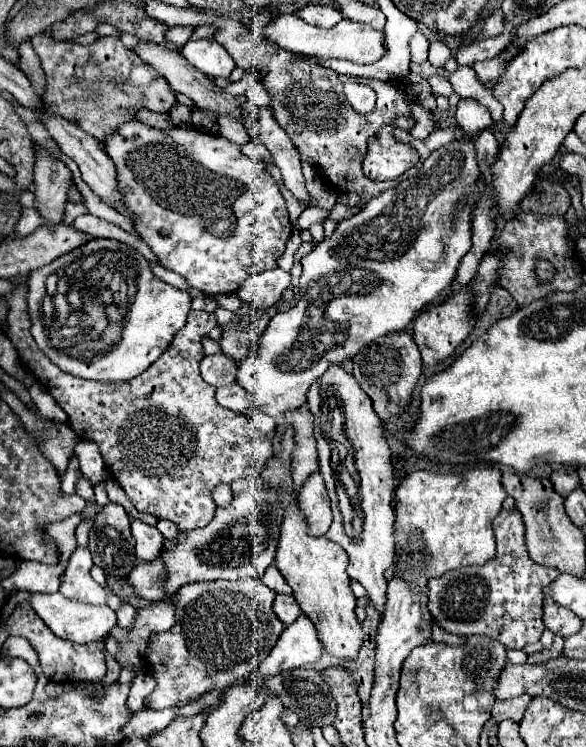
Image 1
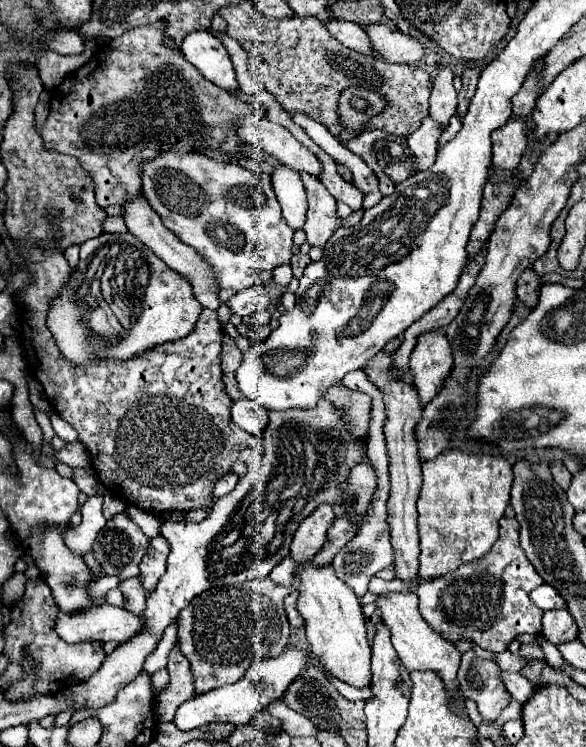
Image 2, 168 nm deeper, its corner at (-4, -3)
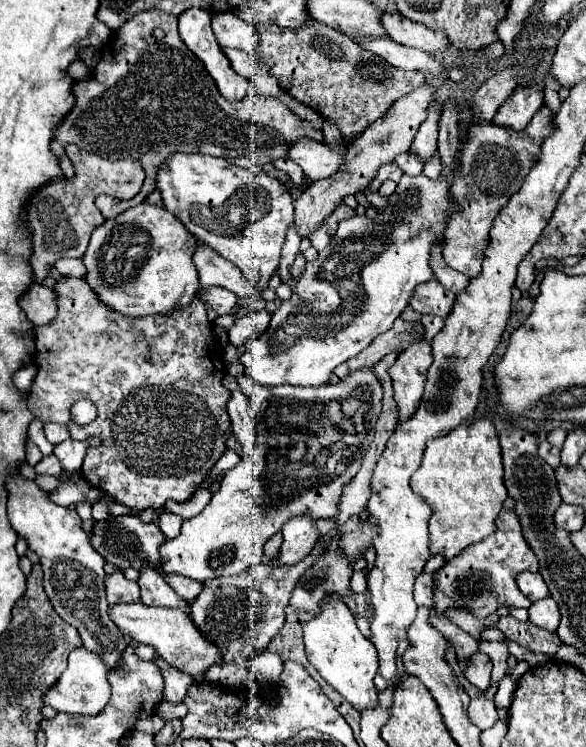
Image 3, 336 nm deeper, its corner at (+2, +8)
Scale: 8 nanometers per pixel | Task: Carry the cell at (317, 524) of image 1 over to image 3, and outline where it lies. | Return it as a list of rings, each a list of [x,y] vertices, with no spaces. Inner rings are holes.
[[[292,517],[282,527],[282,545],[278,551],[278,557],[270,561],[274,567],[290,567],[300,563],[304,557],[308,557],[316,545],[316,529],[314,521],[310,517]]]

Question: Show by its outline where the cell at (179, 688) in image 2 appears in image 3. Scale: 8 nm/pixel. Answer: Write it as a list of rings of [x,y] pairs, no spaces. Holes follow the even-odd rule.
[[[120,603],[110,607],[110,617],[124,635],[130,635],[136,643],[152,645],[164,661],[168,661],[184,673],[192,673],[198,683],[204,681],[204,669],[208,669],[210,665],[218,665],[222,661],[222,649],[218,649],[218,645],[206,641],[206,637],[198,633],[198,627],[190,621],[190,615],[186,611],[146,607],[142,603]]]

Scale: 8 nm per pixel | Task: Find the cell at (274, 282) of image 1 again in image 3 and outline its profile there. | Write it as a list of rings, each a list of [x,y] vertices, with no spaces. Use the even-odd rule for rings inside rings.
[[[208,287],[208,289],[202,289],[198,293],[198,299],[206,305],[206,307],[212,307],[218,315],[228,315],[232,311],[232,307],[236,305],[238,297],[226,289],[220,289],[220,287]]]

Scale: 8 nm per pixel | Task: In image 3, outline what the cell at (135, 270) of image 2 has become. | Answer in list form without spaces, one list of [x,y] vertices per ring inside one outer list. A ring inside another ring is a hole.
[[[142,203],[120,213],[114,219],[108,219],[104,225],[94,229],[88,251],[82,257],[82,261],[88,267],[86,281],[98,293],[100,301],[120,311],[122,315],[146,317],[146,315],[170,313],[174,307],[186,307],[200,289],[198,269],[192,261],[196,247],[198,247],[196,237],[192,237],[192,233],[178,221],[178,217],[174,217],[164,207]]]

